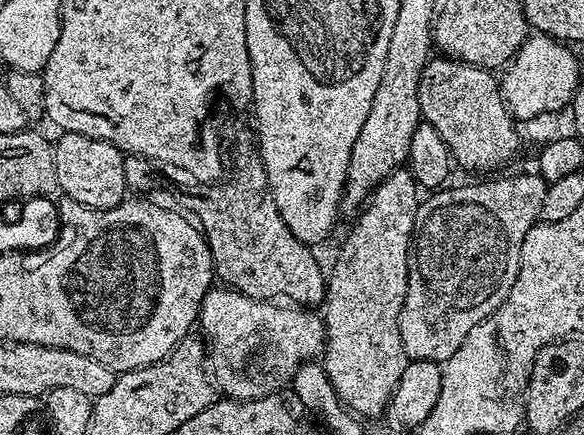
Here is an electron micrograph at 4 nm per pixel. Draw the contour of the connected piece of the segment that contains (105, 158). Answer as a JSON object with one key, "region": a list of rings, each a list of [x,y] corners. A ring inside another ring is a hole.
{"region":[[[70,131],[58,136],[53,143],[53,160],[57,186],[63,192],[64,198],[74,199],[95,209],[111,209],[125,202],[127,198],[123,171],[125,155],[115,144]]]}

